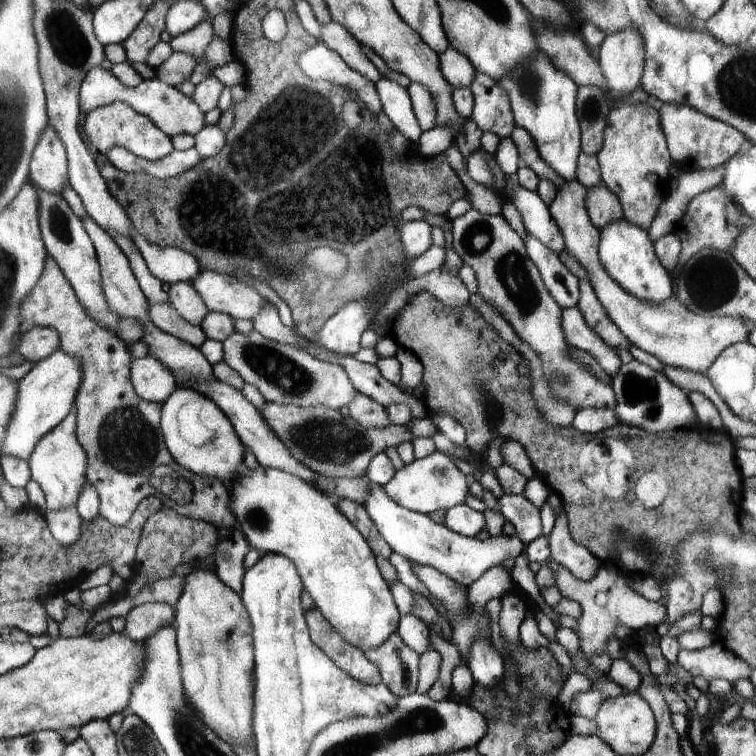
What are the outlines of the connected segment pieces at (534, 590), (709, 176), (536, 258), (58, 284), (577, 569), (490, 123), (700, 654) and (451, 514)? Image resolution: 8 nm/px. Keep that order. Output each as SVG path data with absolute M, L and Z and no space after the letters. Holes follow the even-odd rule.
M522 552L522 555L519 555L516 558L515 566L510 573L512 580L517 582L520 587L527 592L527 594L532 596L541 611L543 611L546 616L548 616L554 623L558 622L560 627L564 626L560 625L561 615L553 610L553 608L544 601L544 597L542 597L535 581L536 575L530 570L528 565L529 563L530 560L528 560L527 554Z
M724 165L713 169L682 170L661 203L660 210L647 230L653 242L669 235L676 229L676 223L685 215L689 202L704 191L722 185Z
M525 232L525 248L534 264L540 269L545 284L561 308L579 304L578 277L572 274L567 266L560 262L559 256L538 238Z
M50 257L44 276L26 302L21 316L22 334L36 327L50 327L61 332L63 349L85 364L82 388L78 393L78 438L89 454L88 476L101 494L101 513L112 524L126 526L136 514L145 498L158 495L165 505L175 508L184 516L214 523L220 530L236 525L236 516L229 504L229 492L216 477L199 475L175 460L163 432L164 403L144 400L133 381L134 357L130 347L109 328L93 318L82 304L77 290L62 270L61 264ZM168 464L194 485L191 503L178 504L170 497L158 493L150 484L152 472Z
M562 509L556 516L556 524L547 537L550 559L564 566L580 581L588 581L596 576L600 560L596 559L584 546L572 540L568 528L568 516Z
M476 71L472 82L474 106L471 120L482 130L508 138L514 130L512 104L506 90L502 90L490 76Z
M717 642L702 650L680 649L676 663L686 672L690 672L692 677L702 676L707 681L712 678L724 678L732 684L740 678L750 680L752 671L744 660Z
M465 504L451 507L448 512L444 512L444 516L446 516L444 518L446 528L469 538L475 537L486 528L484 514L469 508Z

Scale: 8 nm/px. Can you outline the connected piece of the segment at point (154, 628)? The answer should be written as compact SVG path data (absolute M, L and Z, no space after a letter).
M171 604L136 605L127 616L127 628L123 633L138 643L144 643L164 627L176 626L176 618L176 609Z

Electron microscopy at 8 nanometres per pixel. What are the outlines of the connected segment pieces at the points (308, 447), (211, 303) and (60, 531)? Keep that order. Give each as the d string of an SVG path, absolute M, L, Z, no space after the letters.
M266 401L266 406L261 410L261 415L274 433L276 438L288 449L288 452L303 465L306 465L312 473L321 474L330 478L349 478L364 476L373 456L383 452L385 448L398 446L406 440L411 442L410 430L406 425L390 425L388 428L365 429L358 423L350 422L350 416L345 418L340 411L325 406L298 406L298 405L279 405Z
M202 272L194 284L212 311L227 314L233 319L253 321L268 302L254 287L230 274Z
M78 505L65 509L50 509L44 513L49 520L54 536L63 544L78 544L81 540L85 520L78 510Z

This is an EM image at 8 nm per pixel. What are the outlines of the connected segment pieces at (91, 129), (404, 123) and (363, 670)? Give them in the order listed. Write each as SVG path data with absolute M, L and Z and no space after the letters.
M120 101L100 107L91 112L84 125L85 133L91 138L91 143L98 147L98 152L108 154L117 146L125 146L128 150L150 160L160 160L170 156L174 148L174 140L158 123L147 114L140 112L134 105Z
M380 77L380 80L374 84L378 91L383 111L390 119L390 124L394 125L398 132L406 136L408 141L414 143L420 138L423 130L420 128L416 116L414 116L408 89L402 88L400 84L396 84L388 77Z
M314 606L304 611L309 635L342 670L365 685L377 685L381 682L378 667L369 661L361 649L343 639L321 610Z

